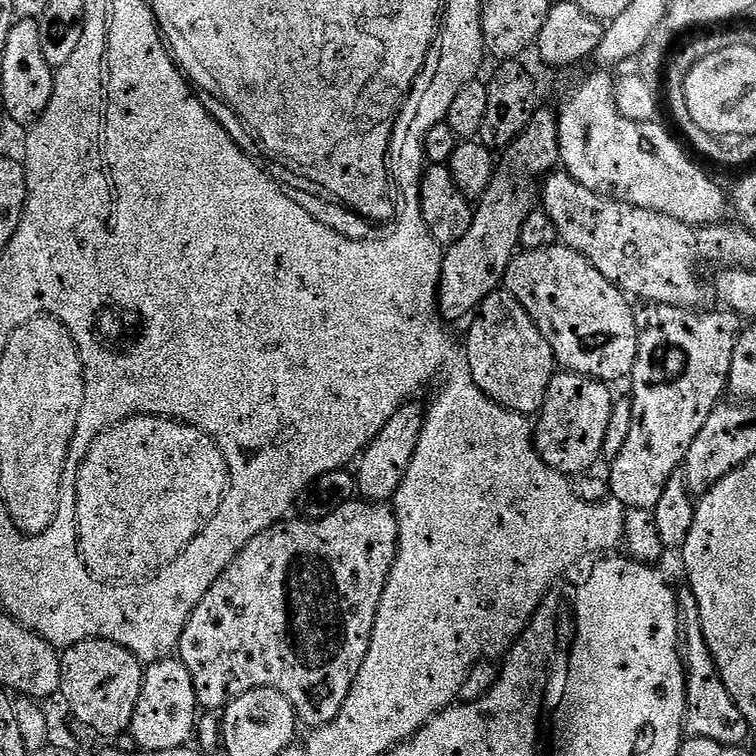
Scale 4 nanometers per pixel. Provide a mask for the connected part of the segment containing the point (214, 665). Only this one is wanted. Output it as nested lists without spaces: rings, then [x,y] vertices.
[[[364,498],[351,500],[346,506],[334,510],[334,514],[321,520],[292,519],[285,519],[272,528],[268,528],[261,536],[254,537],[232,560],[232,565],[216,579],[214,586],[210,586],[210,590],[202,598],[202,602],[198,602],[198,606],[190,614],[186,626],[182,630],[178,659],[192,676],[196,702],[201,709],[223,710],[232,703],[235,697],[246,694],[250,690],[273,688],[290,701],[297,717],[303,723],[305,720],[310,726],[309,729],[315,730],[336,719],[348,694],[347,681],[338,680],[338,658],[352,658],[352,668],[356,670],[360,669],[366,658],[368,647],[372,641],[372,627],[376,621],[376,611],[380,605],[384,587],[388,585],[388,575],[392,564],[396,560],[396,550],[400,543],[400,527],[396,521],[396,513],[391,507],[380,502],[369,502]]]

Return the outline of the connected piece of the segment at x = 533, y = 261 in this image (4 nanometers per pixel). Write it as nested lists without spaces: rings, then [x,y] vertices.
[[[563,243],[533,252],[521,251],[508,261],[506,288],[547,338],[561,369],[576,372],[579,376],[591,376],[601,382],[631,377],[640,349],[637,313],[636,316],[632,313],[629,297],[608,281],[582,253]]]

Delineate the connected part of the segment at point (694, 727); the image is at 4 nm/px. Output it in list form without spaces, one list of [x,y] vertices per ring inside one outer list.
[[[697,643],[697,648],[687,649],[687,686],[688,712],[684,716],[687,731],[695,738],[706,738],[710,742],[723,744],[725,748],[735,748],[745,743],[750,725],[742,710],[734,702],[730,690],[726,690],[726,682],[722,682],[720,671],[712,657],[707,644]]]

